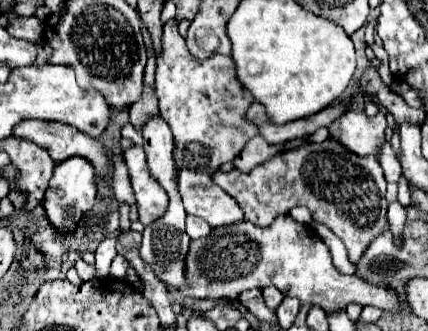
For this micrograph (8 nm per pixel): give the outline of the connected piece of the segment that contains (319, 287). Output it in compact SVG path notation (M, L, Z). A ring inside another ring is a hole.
M278 215L270 227L240 221L230 227L212 229L206 239L190 243L186 271L188 287L182 293L194 299L236 299L246 289L274 285L284 295L296 297L300 303L318 305L326 313L344 309L348 303L374 305L392 313L398 307L398 297L388 287L374 287L354 275L340 273L332 263L328 245L314 235L312 227L296 223L290 215Z

